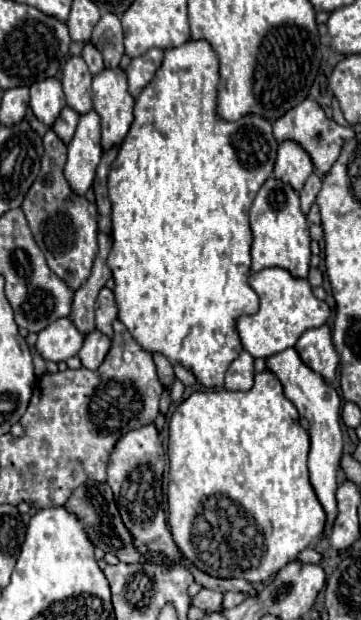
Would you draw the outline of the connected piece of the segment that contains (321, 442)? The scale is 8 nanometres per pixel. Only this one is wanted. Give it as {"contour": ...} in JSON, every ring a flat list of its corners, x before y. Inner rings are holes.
{"contour":[[290,347,278,355,268,357,270,371,282,381,286,397,294,403,298,413,308,421,308,433,310,433,310,453,308,453,308,471,310,471,310,483,314,487,314,493,320,501,320,505,326,511,328,527,322,533,322,537,330,535,332,523,336,519,336,475,340,469,340,457,342,457,342,429,340,429,340,397,332,385,328,385,318,373,314,373,310,367,306,367,298,353]]}

